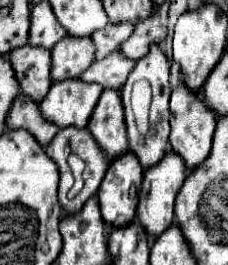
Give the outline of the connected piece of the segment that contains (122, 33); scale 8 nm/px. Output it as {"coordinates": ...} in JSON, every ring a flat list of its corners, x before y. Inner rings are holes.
{"coordinates":[[106,25,106,29,98,29,98,33,92,33,92,41,96,45,96,59,106,57,108,53,120,49,120,45,130,37,134,25]]}

